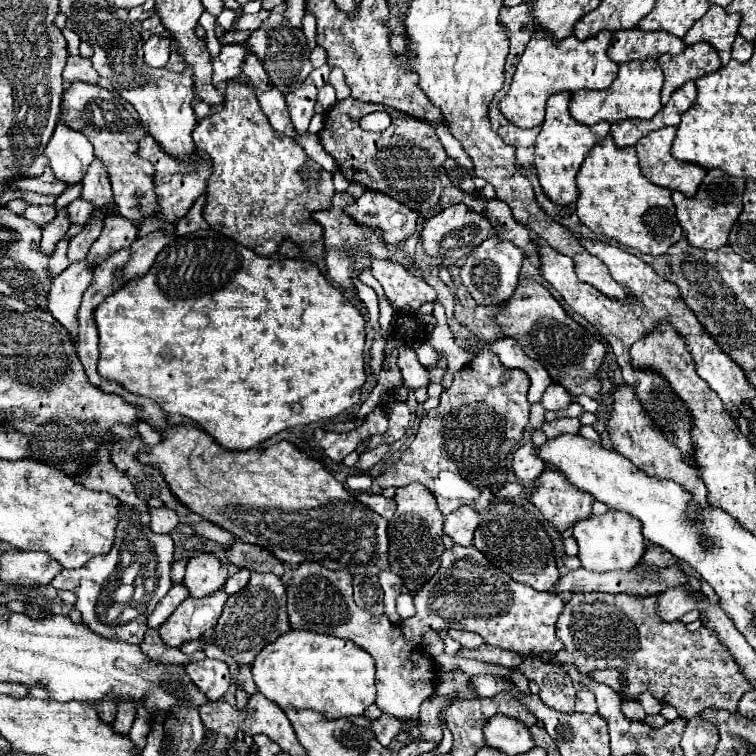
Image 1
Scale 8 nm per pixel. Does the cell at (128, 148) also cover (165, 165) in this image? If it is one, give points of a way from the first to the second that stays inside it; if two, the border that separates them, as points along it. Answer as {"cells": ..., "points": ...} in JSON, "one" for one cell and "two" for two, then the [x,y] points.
{"cells":"two","points":[[140,140],[138,154],[142,158],[149,160],[155,168],[154,183],[156,183],[156,194],[159,202],[159,209],[157,209],[155,216]]}

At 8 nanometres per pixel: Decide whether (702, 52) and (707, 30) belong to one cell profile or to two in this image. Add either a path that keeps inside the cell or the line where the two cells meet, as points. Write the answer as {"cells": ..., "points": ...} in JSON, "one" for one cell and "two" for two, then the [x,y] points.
{"cells":"two","points":[[687,45],[697,44],[698,42],[703,41],[709,42],[717,50],[717,53],[719,54],[721,63],[723,65]]}

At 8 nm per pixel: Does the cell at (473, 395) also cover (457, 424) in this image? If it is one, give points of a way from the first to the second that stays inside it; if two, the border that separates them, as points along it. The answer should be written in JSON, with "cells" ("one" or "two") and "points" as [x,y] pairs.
{"cells":"one","points":[[455,407]]}

